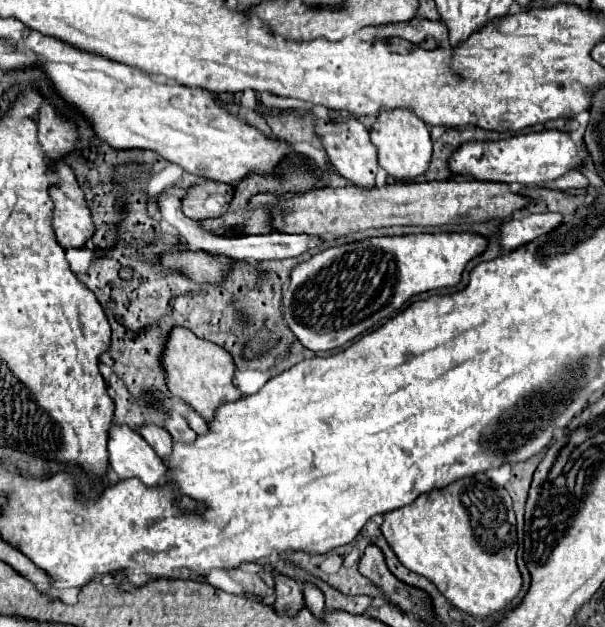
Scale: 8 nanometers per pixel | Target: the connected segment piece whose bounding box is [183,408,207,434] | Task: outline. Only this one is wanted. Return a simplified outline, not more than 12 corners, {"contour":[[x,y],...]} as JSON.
{"contour":[[189,408],[187,418],[197,434],[207,434],[207,422]]}

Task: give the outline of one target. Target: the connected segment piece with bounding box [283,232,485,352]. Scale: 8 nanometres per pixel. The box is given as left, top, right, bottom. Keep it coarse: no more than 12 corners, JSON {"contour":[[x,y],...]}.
{"contour":[[367,238],[291,272],[285,322],[313,352],[457,286],[485,238]]}

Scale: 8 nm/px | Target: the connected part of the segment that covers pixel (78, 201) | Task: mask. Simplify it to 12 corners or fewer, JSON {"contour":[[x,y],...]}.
{"contour":[[63,160],[55,162],[53,232],[63,248],[93,236],[89,208]]}

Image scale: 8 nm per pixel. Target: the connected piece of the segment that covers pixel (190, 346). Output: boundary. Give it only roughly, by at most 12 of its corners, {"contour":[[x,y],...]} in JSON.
{"contour":[[175,326],[163,366],[173,396],[207,422],[239,400],[223,346]]}

